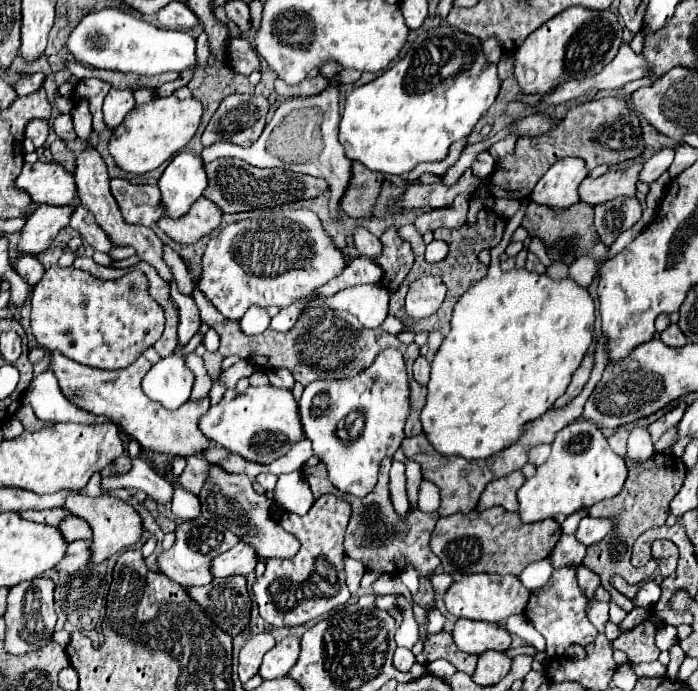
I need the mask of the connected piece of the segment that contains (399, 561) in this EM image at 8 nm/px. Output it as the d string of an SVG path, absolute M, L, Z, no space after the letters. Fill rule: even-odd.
M384 459L382 465L380 465L380 481L374 487L374 491L368 493L366 497L348 497L348 501L352 503L352 517L350 517L350 525L348 525L346 541L344 541L346 555L364 563L364 567L368 571L378 571L378 573L392 575L392 573L400 573L402 567L406 565L406 561L410 561L410 563L416 565L420 575L428 575L434 567L440 565L440 559L428 547L430 533L424 531L424 523L426 523L426 529L428 529L430 519L428 519L426 513L420 513L420 511L408 513L410 531L404 533L404 523L396 515L396 511L392 507L392 501L390 501L388 471L390 471L390 459ZM420 529L422 529L422 533L420 533ZM412 531L416 531L416 533L412 533Z

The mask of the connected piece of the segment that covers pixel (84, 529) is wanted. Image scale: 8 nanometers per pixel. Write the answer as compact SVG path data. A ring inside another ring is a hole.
M68 515L68 519L64 519L64 523L58 525L60 533L64 535L66 541L78 541L78 539L92 539L92 529L90 525L74 515Z

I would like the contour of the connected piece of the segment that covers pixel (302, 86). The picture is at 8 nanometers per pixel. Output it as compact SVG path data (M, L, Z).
M318 75L314 79L304 79L298 85L286 85L282 79L276 79L276 93L282 97L310 97L324 91L324 77Z

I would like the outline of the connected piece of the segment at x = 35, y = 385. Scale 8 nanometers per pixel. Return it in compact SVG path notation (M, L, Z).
M44 371L38 377L34 377L32 385L26 391L26 403L32 407L34 415L40 421L52 421L52 423L114 423L106 415L94 415L86 413L62 395L56 377L52 371Z

